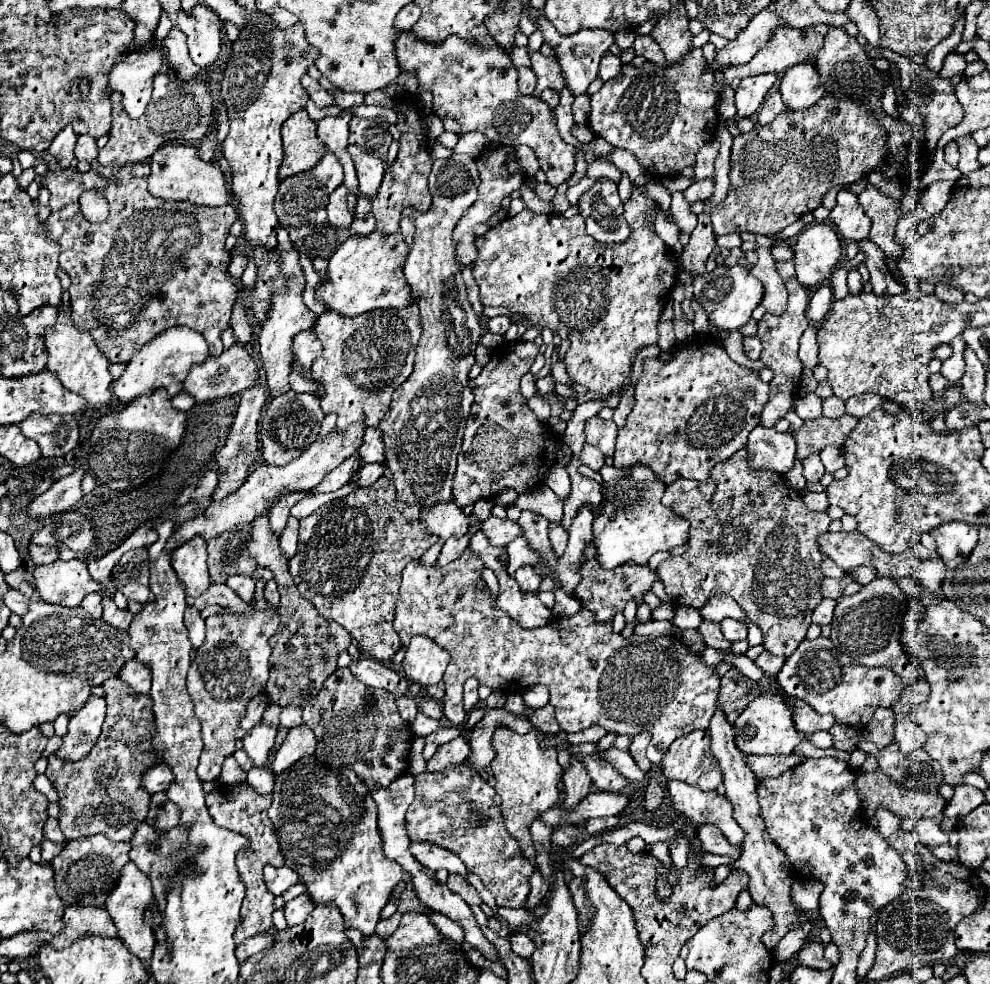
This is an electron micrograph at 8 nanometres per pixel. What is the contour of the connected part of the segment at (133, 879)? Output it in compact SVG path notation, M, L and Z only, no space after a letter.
M127 863L121 871L121 879L119 879L117 887L107 897L107 913L111 915L111 919L119 931L119 939L123 939L125 947L129 947L133 951L133 955L139 957L143 963L151 961L151 955L155 949L155 927L151 927L151 923L147 923L143 919L147 907L157 907L157 901L151 891L151 881L147 879L147 875L143 875L135 867L135 863Z

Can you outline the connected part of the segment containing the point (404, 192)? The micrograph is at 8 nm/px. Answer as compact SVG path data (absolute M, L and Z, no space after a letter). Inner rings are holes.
M381 89L371 91L365 95L365 105L381 105L391 107L397 111L399 121L397 127L401 129L399 139L399 155L395 163L385 171L383 183L373 199L373 215L377 219L375 231L371 235L351 235L329 259L329 281L317 287L317 299L325 301L327 309L339 311L343 315L361 315L371 309L403 309L415 303L415 295L411 285L405 281L403 263L407 261L409 249L401 235L401 211L413 209L417 213L429 211L431 207L431 193L427 189L427 175L431 173L431 155L425 145L425 135L421 127L421 109L415 103L405 103L399 99L391 99Z

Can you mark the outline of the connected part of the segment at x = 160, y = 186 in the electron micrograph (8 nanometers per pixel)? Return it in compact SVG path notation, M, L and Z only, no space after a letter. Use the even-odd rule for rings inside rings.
M167 143L161 145L151 163L151 177L149 177L149 191L155 197L171 199L171 201L189 201L195 205L227 205L233 201L233 193L227 187L225 171L217 163L207 163L199 159L197 147L183 145L183 143Z

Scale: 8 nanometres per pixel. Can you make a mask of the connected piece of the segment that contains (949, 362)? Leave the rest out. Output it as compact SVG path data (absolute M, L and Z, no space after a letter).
M955 337L953 343L951 343L951 347L953 347L953 355L943 361L941 375L943 375L951 385L955 385L955 383L959 383L959 379L963 377L963 371L965 371L965 361L963 361L963 351L965 351L965 349L963 349L963 347L967 347L967 345L965 345L963 337Z

